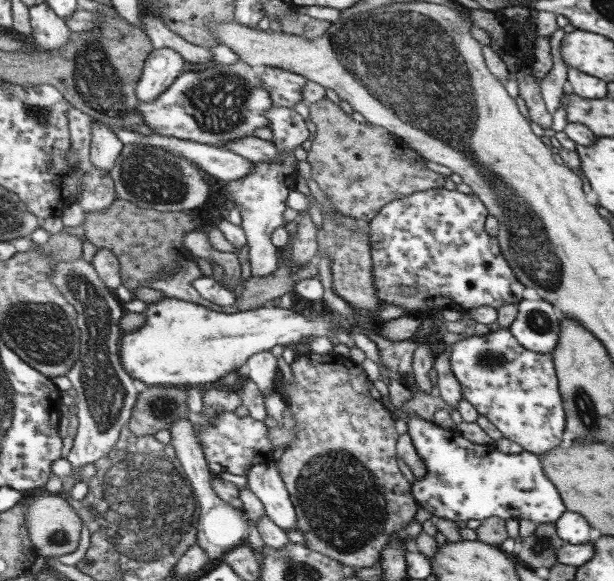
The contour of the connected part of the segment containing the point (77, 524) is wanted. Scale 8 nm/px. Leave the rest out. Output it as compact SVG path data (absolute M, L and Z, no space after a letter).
M66 495L27 496L28 512L26 512L26 527L30 531L30 538L35 552L48 556L62 556L72 554L80 546L83 518L68 502Z

